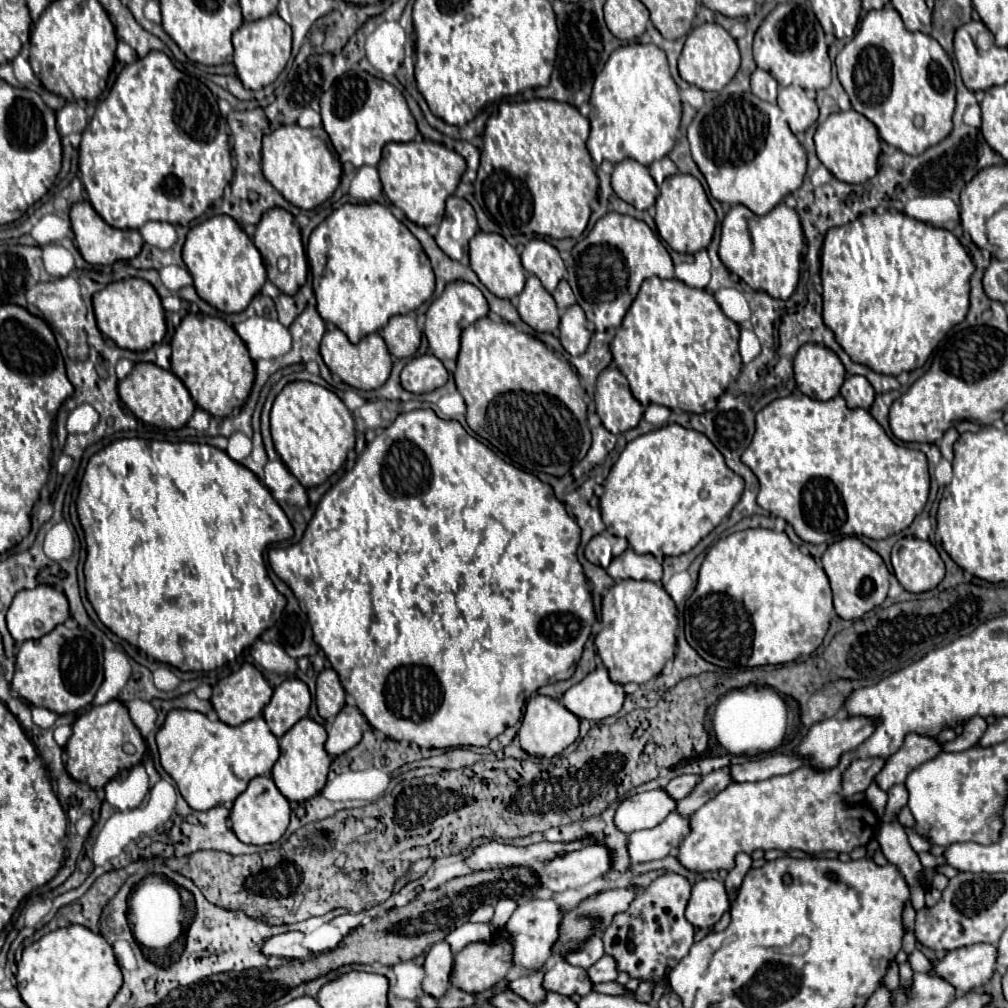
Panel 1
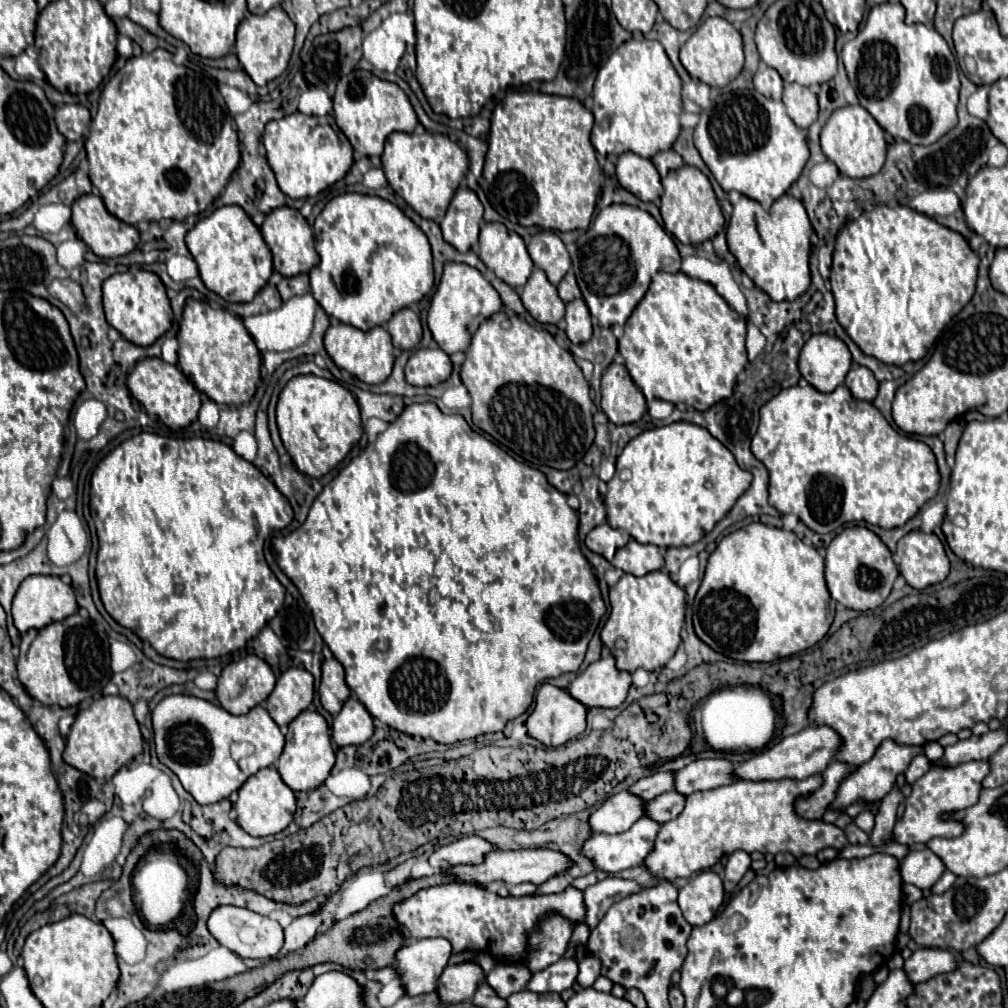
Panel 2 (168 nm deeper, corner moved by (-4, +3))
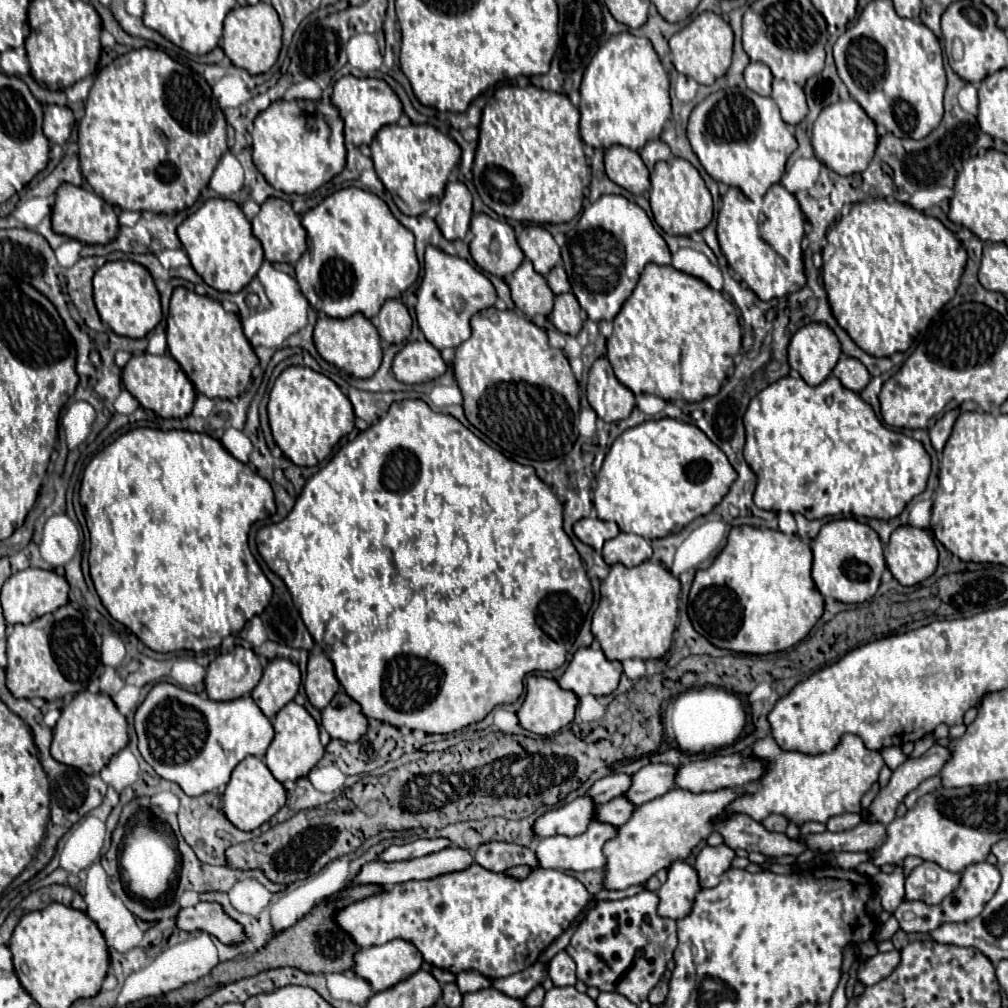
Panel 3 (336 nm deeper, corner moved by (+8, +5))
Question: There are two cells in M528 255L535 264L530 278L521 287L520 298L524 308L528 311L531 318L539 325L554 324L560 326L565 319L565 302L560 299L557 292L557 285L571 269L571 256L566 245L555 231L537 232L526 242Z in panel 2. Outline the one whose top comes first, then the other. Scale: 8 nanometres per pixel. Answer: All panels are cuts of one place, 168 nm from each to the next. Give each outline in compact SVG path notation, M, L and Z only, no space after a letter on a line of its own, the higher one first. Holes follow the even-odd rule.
M543 230L531 236L526 245L535 267L544 270L550 283L557 286L571 269L571 256L564 242L555 231Z
M535 267L519 292L524 308L539 325L560 326L564 322L565 302L560 299L557 286L550 283L544 270Z

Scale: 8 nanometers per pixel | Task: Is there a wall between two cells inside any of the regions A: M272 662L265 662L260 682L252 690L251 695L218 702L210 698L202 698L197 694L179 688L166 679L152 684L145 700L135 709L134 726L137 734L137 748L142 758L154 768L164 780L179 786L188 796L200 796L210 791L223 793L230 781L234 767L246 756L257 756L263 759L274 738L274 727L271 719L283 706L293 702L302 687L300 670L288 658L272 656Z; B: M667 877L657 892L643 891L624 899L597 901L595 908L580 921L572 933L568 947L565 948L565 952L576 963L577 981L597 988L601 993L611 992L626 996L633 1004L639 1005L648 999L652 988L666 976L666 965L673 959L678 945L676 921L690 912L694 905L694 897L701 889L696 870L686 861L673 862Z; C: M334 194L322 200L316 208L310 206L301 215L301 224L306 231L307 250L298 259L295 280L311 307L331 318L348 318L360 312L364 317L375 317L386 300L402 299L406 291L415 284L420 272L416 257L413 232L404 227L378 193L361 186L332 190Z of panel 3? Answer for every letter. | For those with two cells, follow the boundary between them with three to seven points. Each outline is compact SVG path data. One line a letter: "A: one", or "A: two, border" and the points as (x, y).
A: two, border (251, 695), (250, 697), (255, 704), (270, 719)
B: two, border (657, 892), (656, 912), (663, 917), (672, 918), (675, 921)
C: one

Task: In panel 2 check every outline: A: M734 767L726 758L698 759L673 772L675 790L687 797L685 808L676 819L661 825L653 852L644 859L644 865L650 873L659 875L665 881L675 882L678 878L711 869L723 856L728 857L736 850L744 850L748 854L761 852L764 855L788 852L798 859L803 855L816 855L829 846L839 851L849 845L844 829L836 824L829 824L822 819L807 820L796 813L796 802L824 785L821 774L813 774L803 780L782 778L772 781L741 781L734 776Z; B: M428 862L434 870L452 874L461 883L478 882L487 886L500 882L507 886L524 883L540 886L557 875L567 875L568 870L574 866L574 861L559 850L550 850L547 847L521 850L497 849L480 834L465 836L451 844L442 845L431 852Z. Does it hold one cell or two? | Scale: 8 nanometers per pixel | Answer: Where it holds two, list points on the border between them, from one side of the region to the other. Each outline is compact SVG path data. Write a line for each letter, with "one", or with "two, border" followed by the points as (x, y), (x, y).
A: two, border (737, 779), (731, 783), (711, 789), (693, 791), (687, 797)
B: two, border (497, 849), (488, 852), (481, 862), (449, 866), (446, 871)

